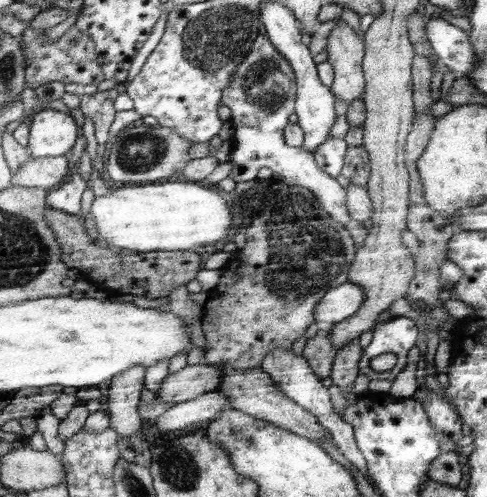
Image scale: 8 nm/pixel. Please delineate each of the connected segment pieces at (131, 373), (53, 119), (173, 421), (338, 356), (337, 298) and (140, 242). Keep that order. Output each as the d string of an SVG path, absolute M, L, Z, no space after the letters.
M135 366L110 380L105 397L108 403L106 412L110 427L115 429L119 436L133 436L142 430L143 419L138 414L138 405L144 388L145 370L143 366Z
M40 108L27 121L30 124L27 151L31 159L62 156L78 138L78 124L72 115L61 111Z
M215 390L192 400L176 403L154 422L160 432L168 434L178 429L182 432L190 432L196 428L207 429L210 422L220 415L220 411L229 407L229 398L222 391Z
M359 341L351 342L335 351L332 374L329 378L332 378L333 384L341 389L342 394L345 394L347 389L353 392L354 380L361 372L359 367L362 355L363 348Z
M342 284L325 292L325 296L315 308L315 317L318 322L330 322L330 324L342 323L363 306L365 302L365 290L358 284Z
M200 181L120 188L108 195L95 195L90 211L96 221L98 242L136 252L198 250L200 246L224 242L232 226L230 204L218 196L218 190Z

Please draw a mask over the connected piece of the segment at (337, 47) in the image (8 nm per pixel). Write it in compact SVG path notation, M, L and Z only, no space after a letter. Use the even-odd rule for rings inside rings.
M339 12L334 20L340 25L330 31L326 40L327 60L335 72L330 88L336 98L350 105L365 94L365 43L353 28L339 18Z

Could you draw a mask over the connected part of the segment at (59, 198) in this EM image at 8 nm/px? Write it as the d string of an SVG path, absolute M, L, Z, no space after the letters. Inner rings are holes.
M72 170L72 174L69 174L63 184L49 190L48 200L46 200L48 206L58 211L79 215L82 212L82 193L88 183L88 179L83 177L80 172Z

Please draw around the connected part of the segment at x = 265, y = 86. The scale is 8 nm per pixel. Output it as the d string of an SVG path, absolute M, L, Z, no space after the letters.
M262 33L238 67L230 88L226 88L222 95L223 104L231 110L229 122L235 130L231 139L234 153L229 161L232 165L229 177L236 183L257 180L258 171L269 168L280 185L309 188L330 217L340 224L349 224L351 216L346 204L346 189L320 168L312 152L290 146L285 141L285 129L290 124L288 116L296 111L296 98L296 72L289 60L274 48L267 34Z

